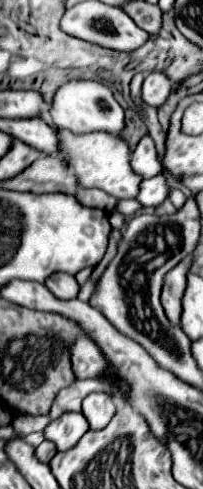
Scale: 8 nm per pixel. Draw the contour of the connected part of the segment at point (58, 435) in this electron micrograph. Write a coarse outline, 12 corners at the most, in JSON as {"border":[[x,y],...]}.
{"border":[[65,412],[45,428],[59,452],[77,446],[89,424],[81,412]]}

